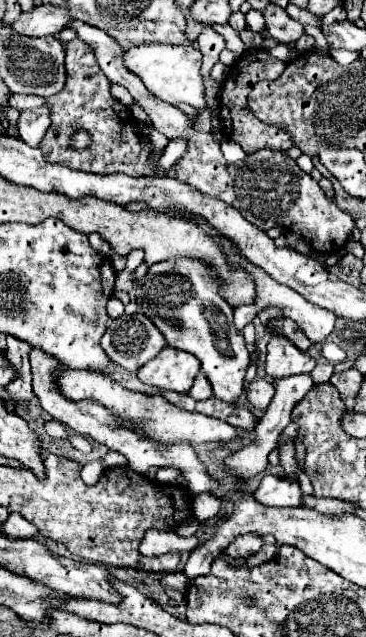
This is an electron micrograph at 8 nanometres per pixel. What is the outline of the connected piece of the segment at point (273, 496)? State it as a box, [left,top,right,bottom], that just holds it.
[255,474,301,506]

